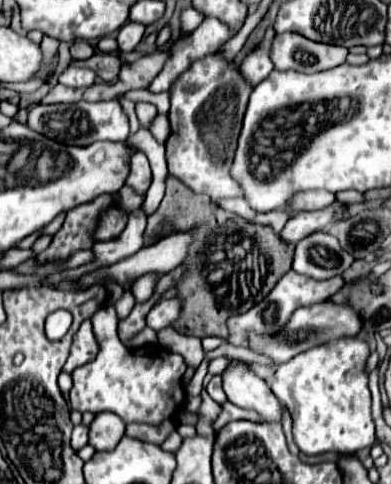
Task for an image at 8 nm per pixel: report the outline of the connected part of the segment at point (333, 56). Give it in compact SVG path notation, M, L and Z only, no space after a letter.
M296 32L276 34L270 44L270 60L274 62L274 70L280 70L280 72L282 70L298 70L304 74L312 74L318 70L330 70L330 68L340 66L346 60L346 56L348 56L348 48L344 48L344 46L314 42Z

